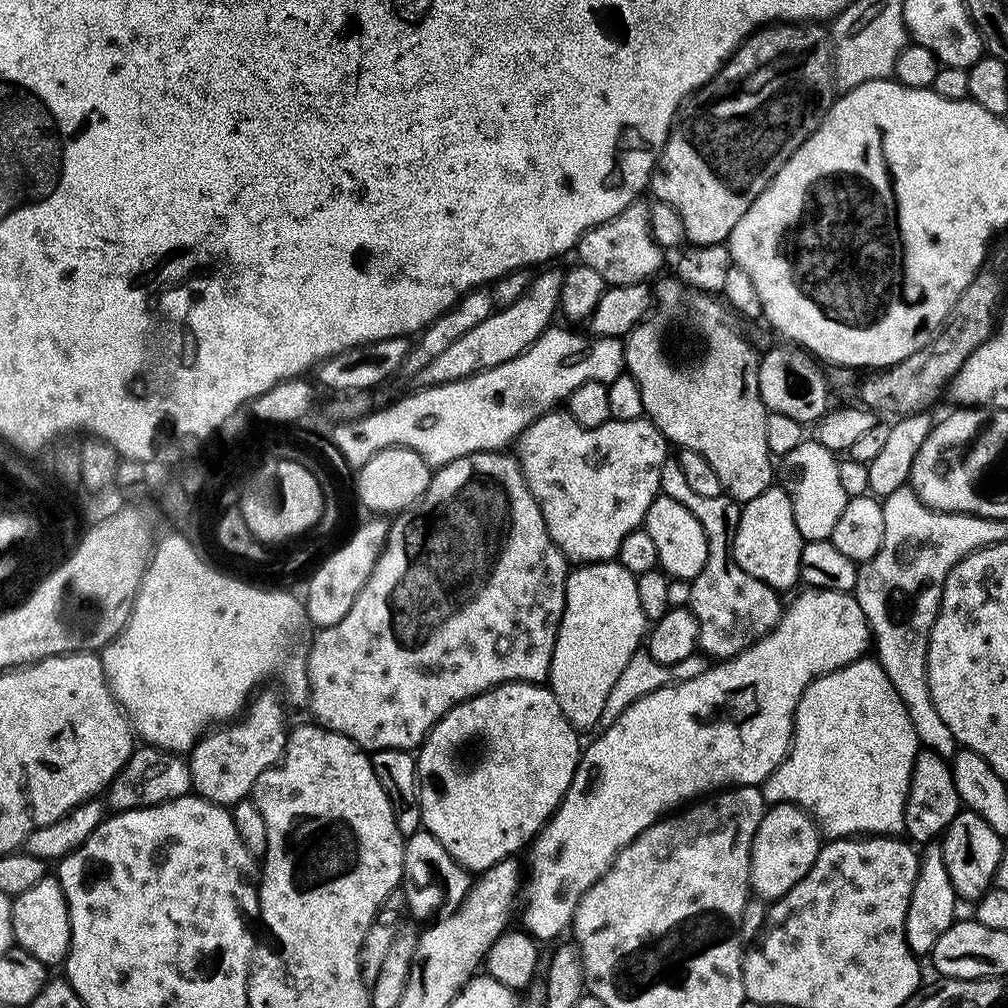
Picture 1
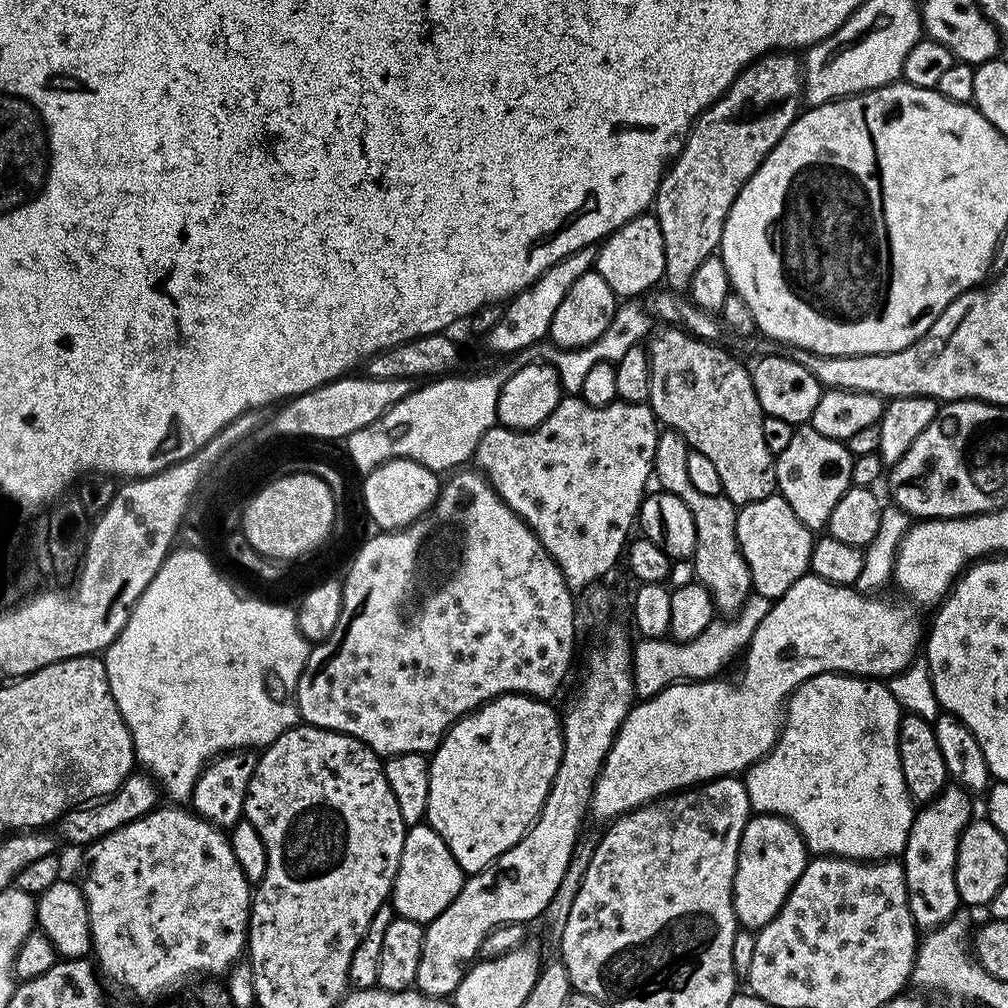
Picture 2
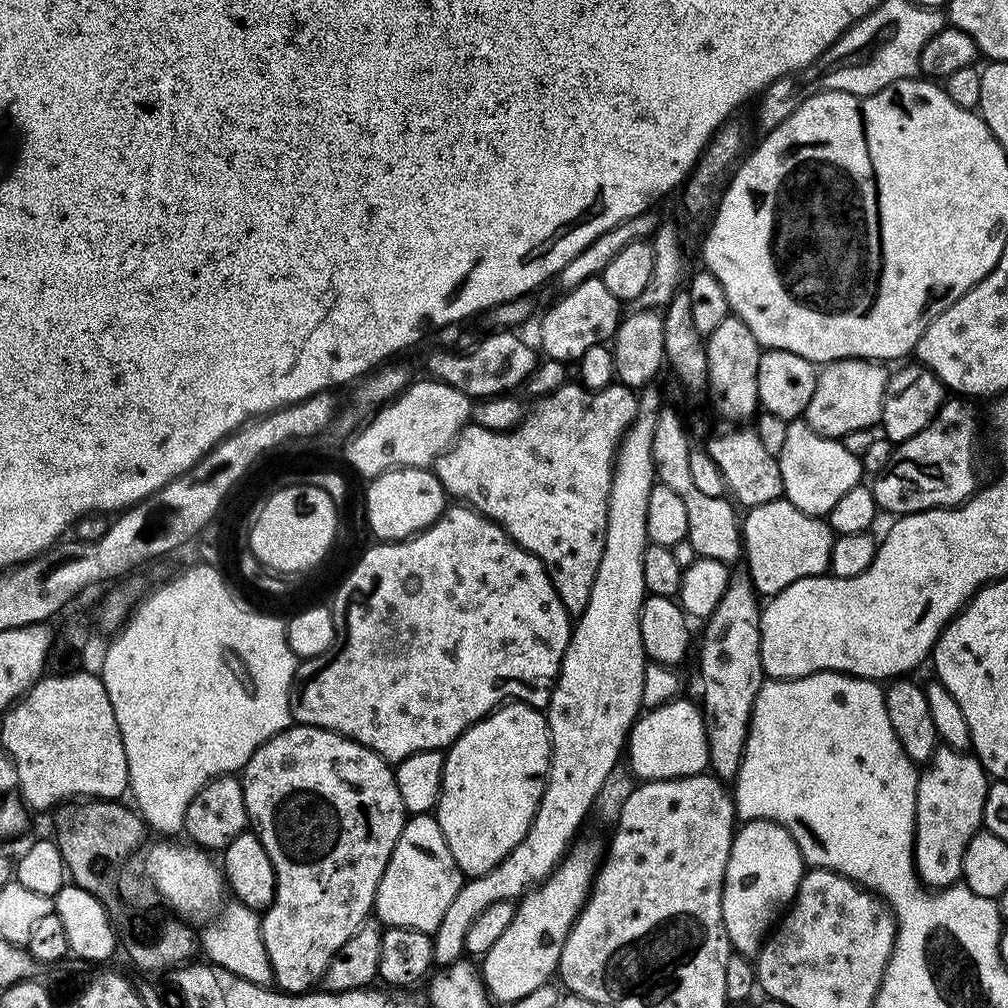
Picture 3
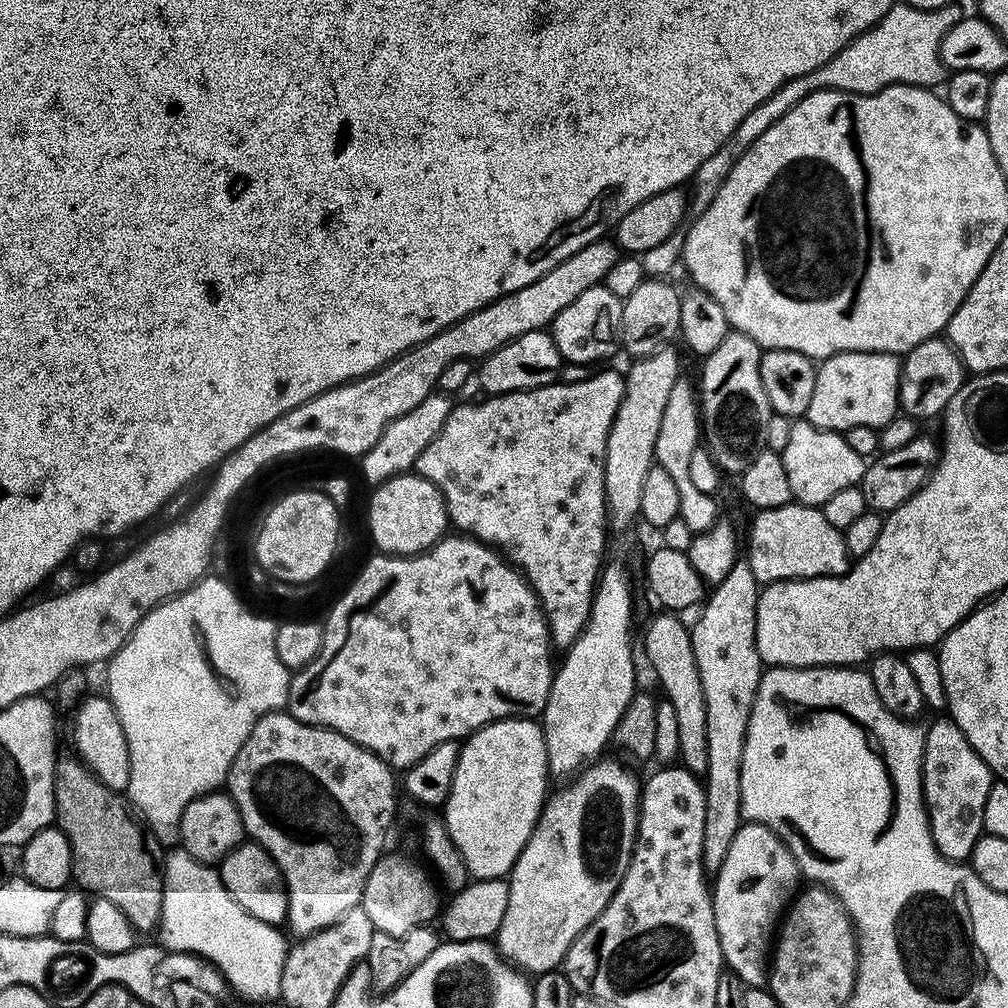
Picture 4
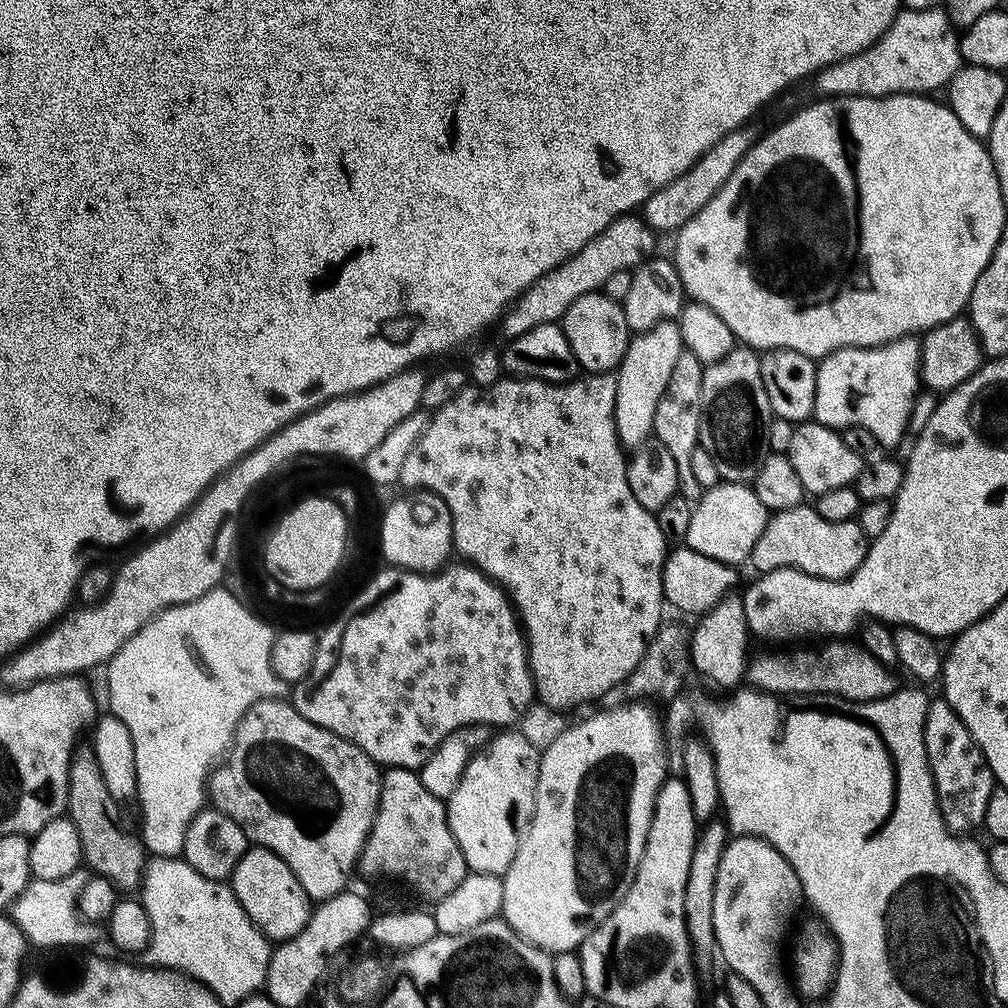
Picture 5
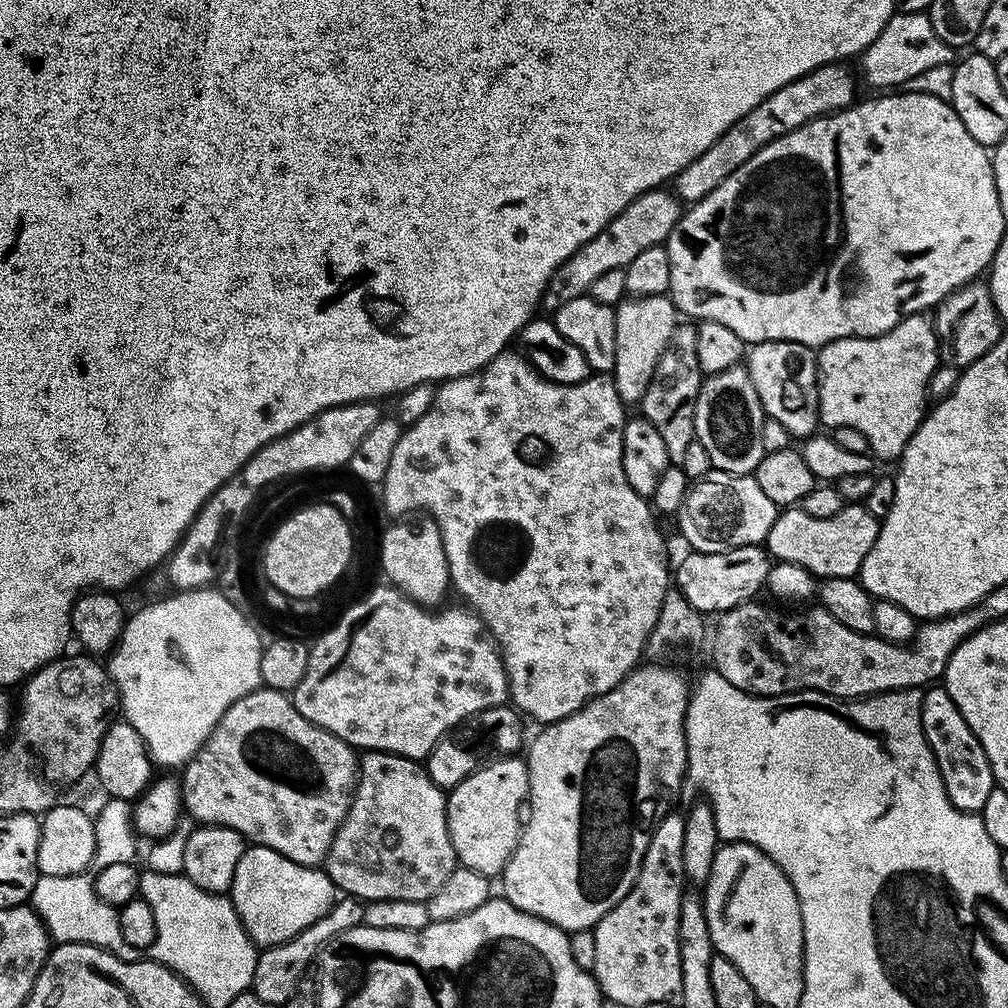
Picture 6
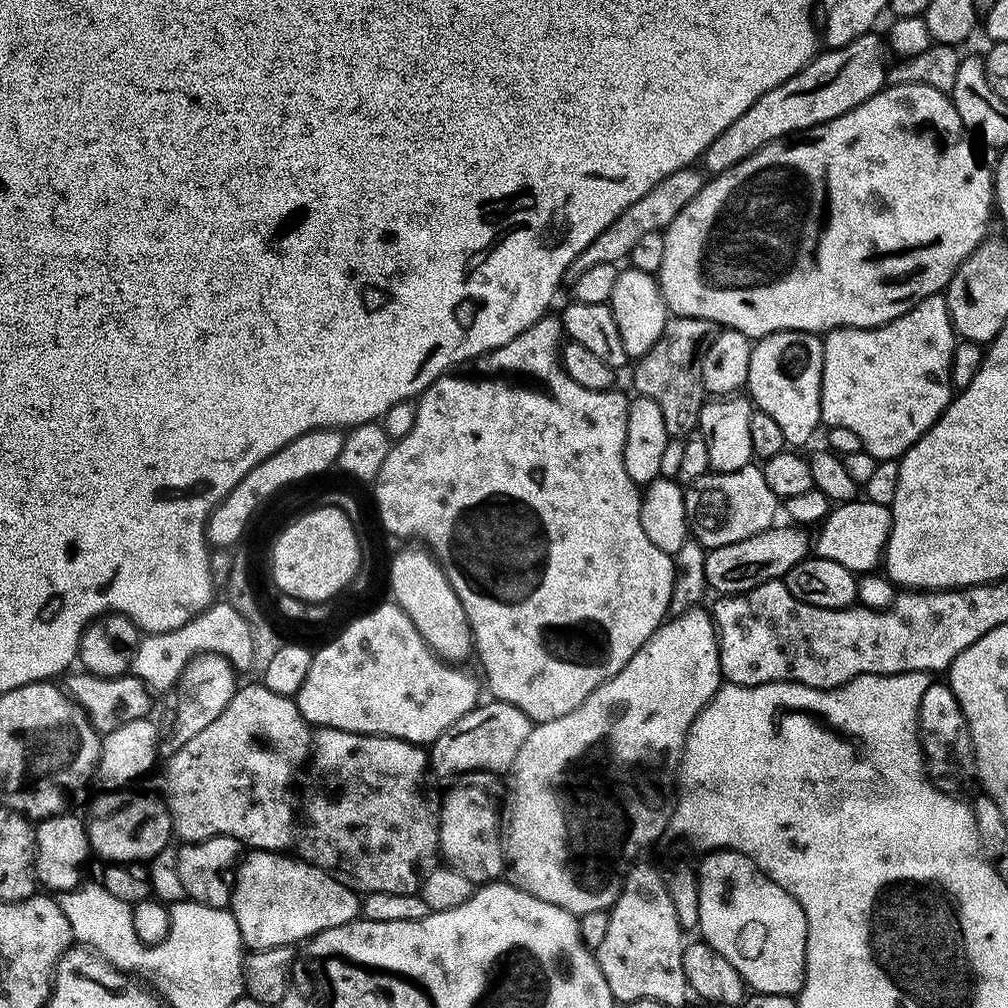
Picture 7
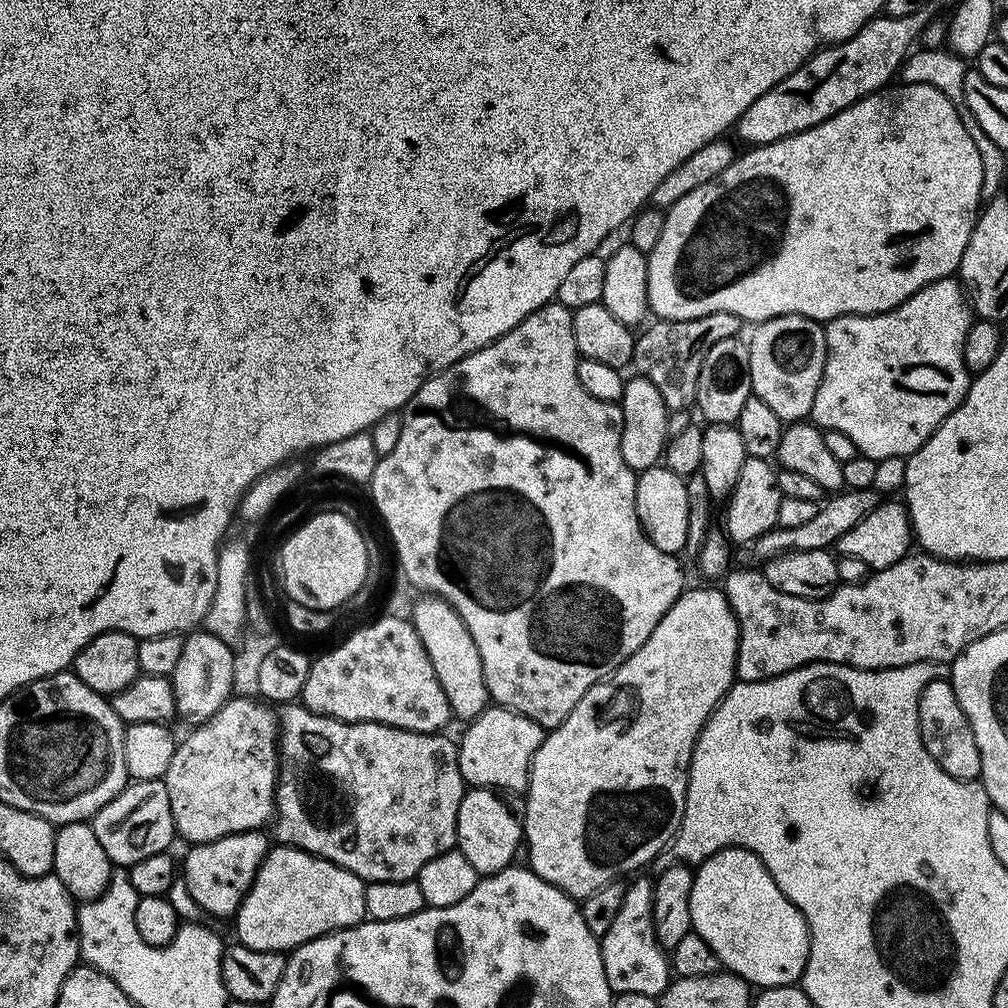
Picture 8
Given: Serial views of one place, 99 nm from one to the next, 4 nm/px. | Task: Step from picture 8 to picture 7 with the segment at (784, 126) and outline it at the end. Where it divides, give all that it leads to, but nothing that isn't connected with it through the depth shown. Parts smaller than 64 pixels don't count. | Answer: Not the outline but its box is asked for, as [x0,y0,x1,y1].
[702,34,889,172]

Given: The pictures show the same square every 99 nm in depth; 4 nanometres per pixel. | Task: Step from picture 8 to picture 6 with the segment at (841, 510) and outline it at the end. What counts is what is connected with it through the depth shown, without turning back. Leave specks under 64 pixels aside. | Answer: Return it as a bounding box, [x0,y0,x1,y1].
[674,544,773,614]

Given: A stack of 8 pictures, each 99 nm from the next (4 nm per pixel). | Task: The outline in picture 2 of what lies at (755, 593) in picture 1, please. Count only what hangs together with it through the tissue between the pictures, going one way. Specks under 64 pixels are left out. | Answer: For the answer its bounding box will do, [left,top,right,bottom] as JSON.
[652,430,752,614]

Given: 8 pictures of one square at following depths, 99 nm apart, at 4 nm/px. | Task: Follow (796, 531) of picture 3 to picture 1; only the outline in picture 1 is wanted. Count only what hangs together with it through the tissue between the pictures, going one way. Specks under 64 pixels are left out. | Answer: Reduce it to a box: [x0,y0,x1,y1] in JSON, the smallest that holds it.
[732,486,805,590]

